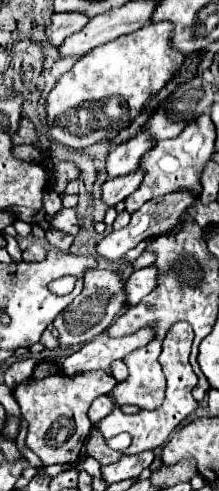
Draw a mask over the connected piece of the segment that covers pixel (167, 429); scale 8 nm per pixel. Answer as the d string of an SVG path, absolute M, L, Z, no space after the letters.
M177 321L173 327L169 327L169 331L167 331L167 335L163 339L163 351L159 355L159 363L163 367L163 373L165 373L167 380L165 401L163 401L163 405L159 409L139 411L137 415L125 415L121 409L113 409L105 419L101 419L97 423L97 427L99 427L99 431L101 431L101 435L105 439L111 439L111 437L115 437L119 433L129 433L131 435L133 443L129 445L129 449L127 449L129 453L125 453L125 455L137 455L137 453L161 447L169 439L173 429L199 407L199 403L191 395L193 387L197 385L197 375L193 373L193 369L189 365L191 343L193 343L193 331L191 331L191 325L187 321Z

